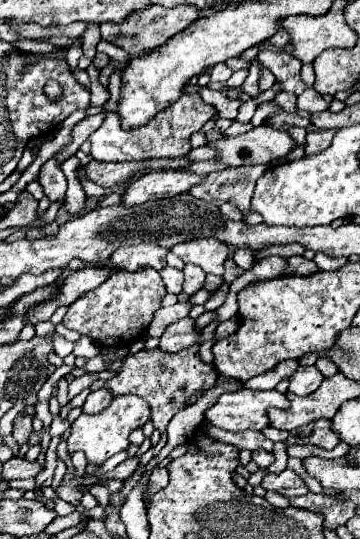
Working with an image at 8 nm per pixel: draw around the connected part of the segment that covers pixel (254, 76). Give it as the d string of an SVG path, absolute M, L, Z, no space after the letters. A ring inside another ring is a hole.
M252 60L248 78L246 78L244 84L242 84L242 90L244 90L250 98L258 98L258 96L262 94L262 92L258 90L258 78L260 78L260 72L262 72L262 66L258 64L258 60ZM252 68L254 68L254 70L252 70Z

